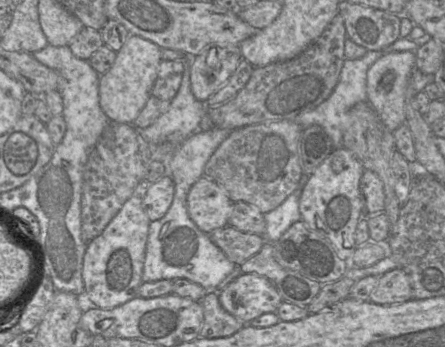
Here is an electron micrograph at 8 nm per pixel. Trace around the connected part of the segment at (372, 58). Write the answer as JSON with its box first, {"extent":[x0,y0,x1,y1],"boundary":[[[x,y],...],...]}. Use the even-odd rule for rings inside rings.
{"extent":[293,38,419,149],"boundary":[[[398,38],[394,43],[382,50],[368,50],[365,55],[359,59],[345,59],[343,67],[341,69],[339,81],[331,95],[314,109],[297,115],[293,121],[300,125],[303,129],[308,128],[312,125],[321,126],[332,140],[334,149],[342,147],[344,134],[344,117],[353,105],[358,102],[367,100],[368,69],[374,64],[375,61],[388,53],[404,51],[412,51],[415,53],[418,48],[419,46],[410,38]]]}

